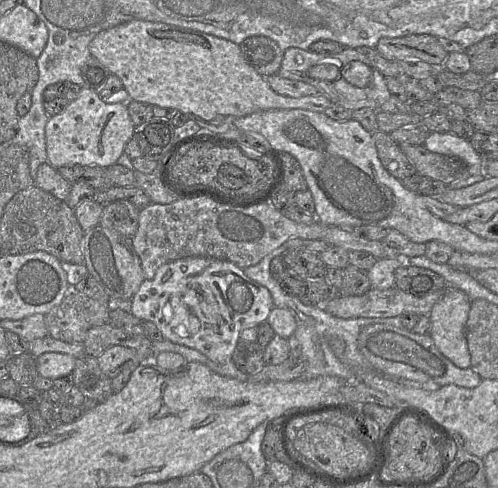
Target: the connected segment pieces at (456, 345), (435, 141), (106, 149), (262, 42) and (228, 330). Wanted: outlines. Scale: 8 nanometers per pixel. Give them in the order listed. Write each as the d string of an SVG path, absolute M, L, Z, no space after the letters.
M447 287L442 297L434 304L428 317L430 333L441 354L456 367L470 367L465 327L471 300L461 290Z
M430 132L424 142L424 147L433 153L438 153L460 159L469 167L469 177L482 174L481 156L472 146L470 140L454 133Z
M82 87L78 97L70 101L59 114L51 116L45 127L47 161L54 168L68 165L100 166L117 163L124 148L134 136L132 122L125 103L106 103L99 94Z
M263 35L246 38L239 44L245 60L262 76L278 73L284 57L284 51L278 44Z
M185 257L160 266L152 279L145 279L131 299L132 314L153 322L164 339L198 350L216 363L231 361L242 330L267 321L274 303L269 290L251 280L243 269L226 260Z

